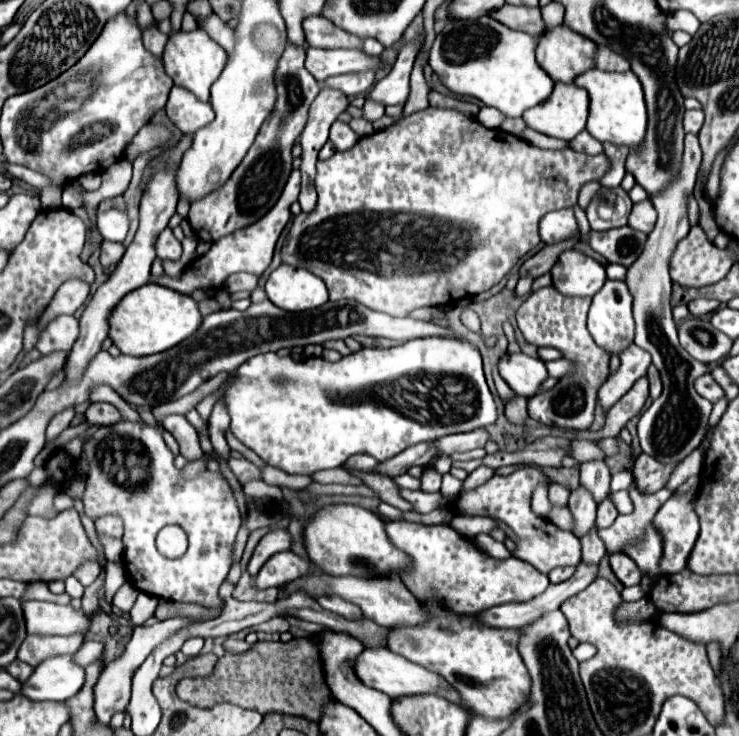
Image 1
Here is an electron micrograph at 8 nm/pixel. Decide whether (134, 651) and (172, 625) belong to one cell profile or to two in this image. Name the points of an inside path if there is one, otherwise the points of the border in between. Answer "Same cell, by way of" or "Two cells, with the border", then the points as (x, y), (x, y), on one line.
Same cell, by way of (152, 632)

